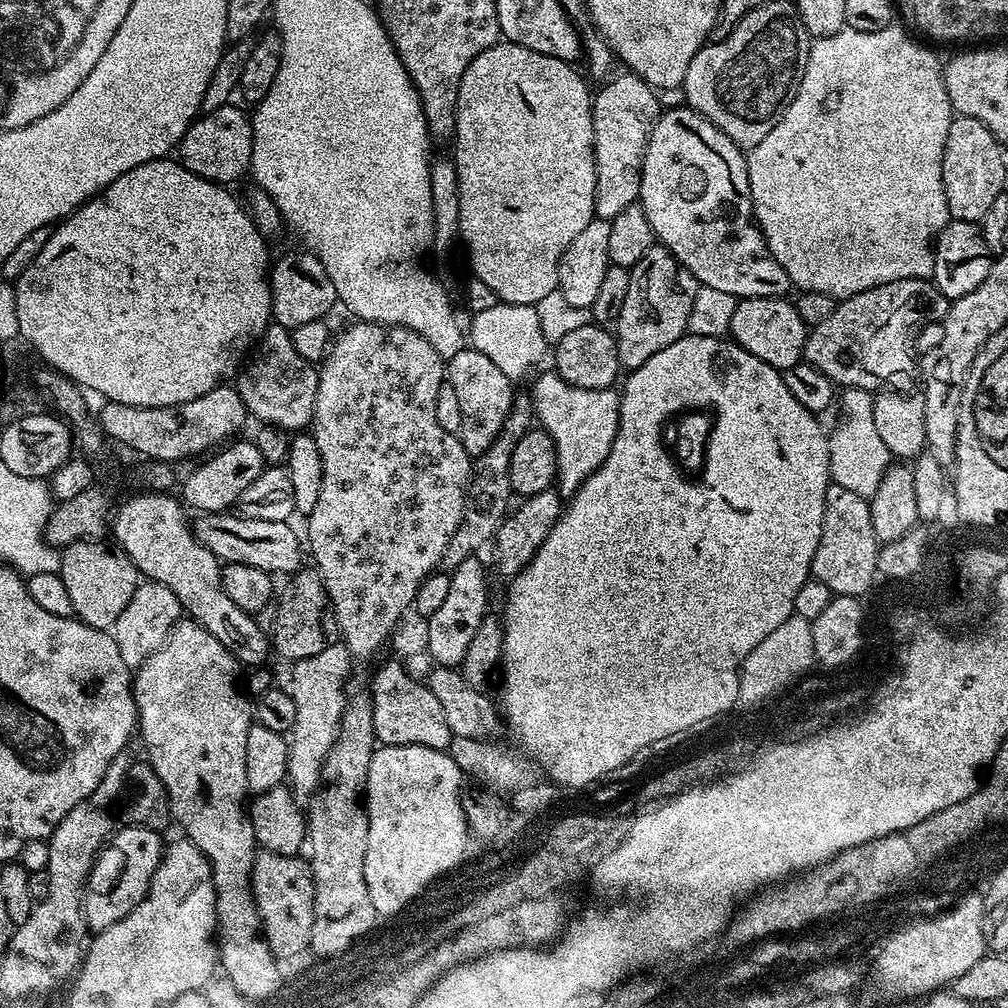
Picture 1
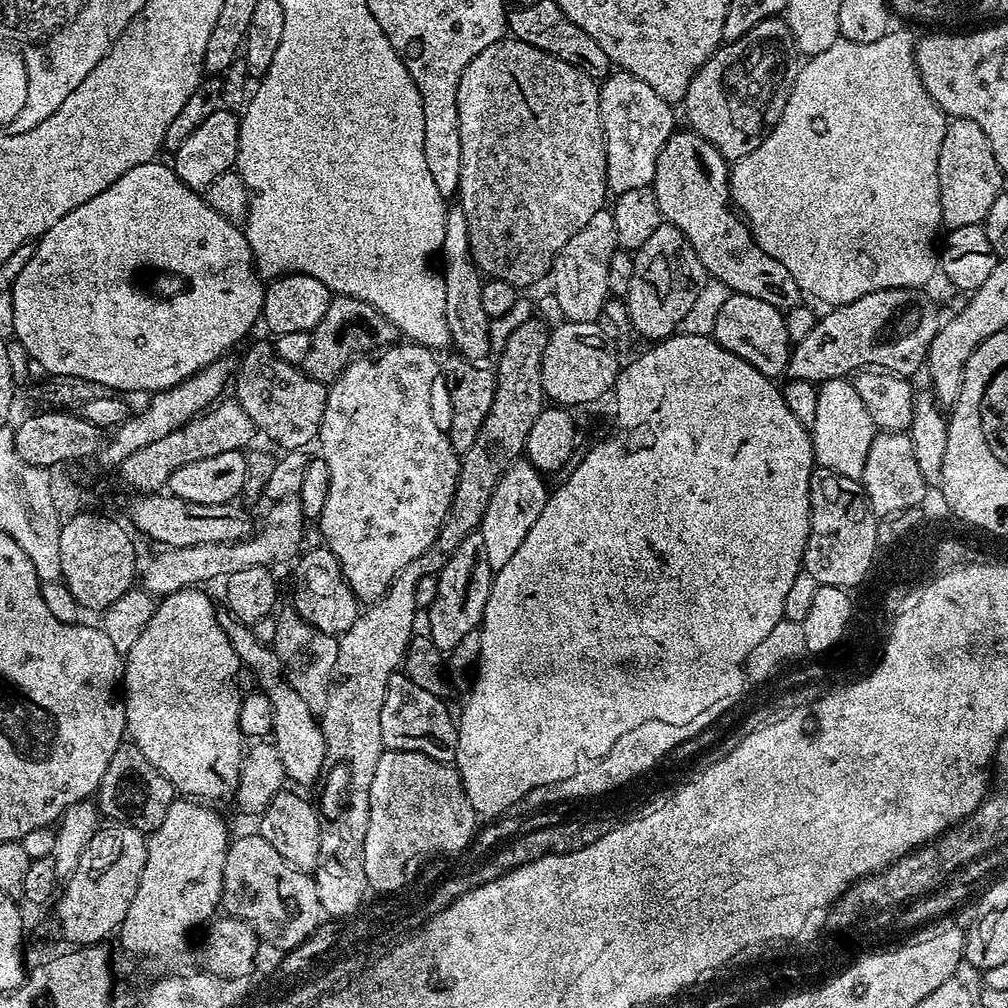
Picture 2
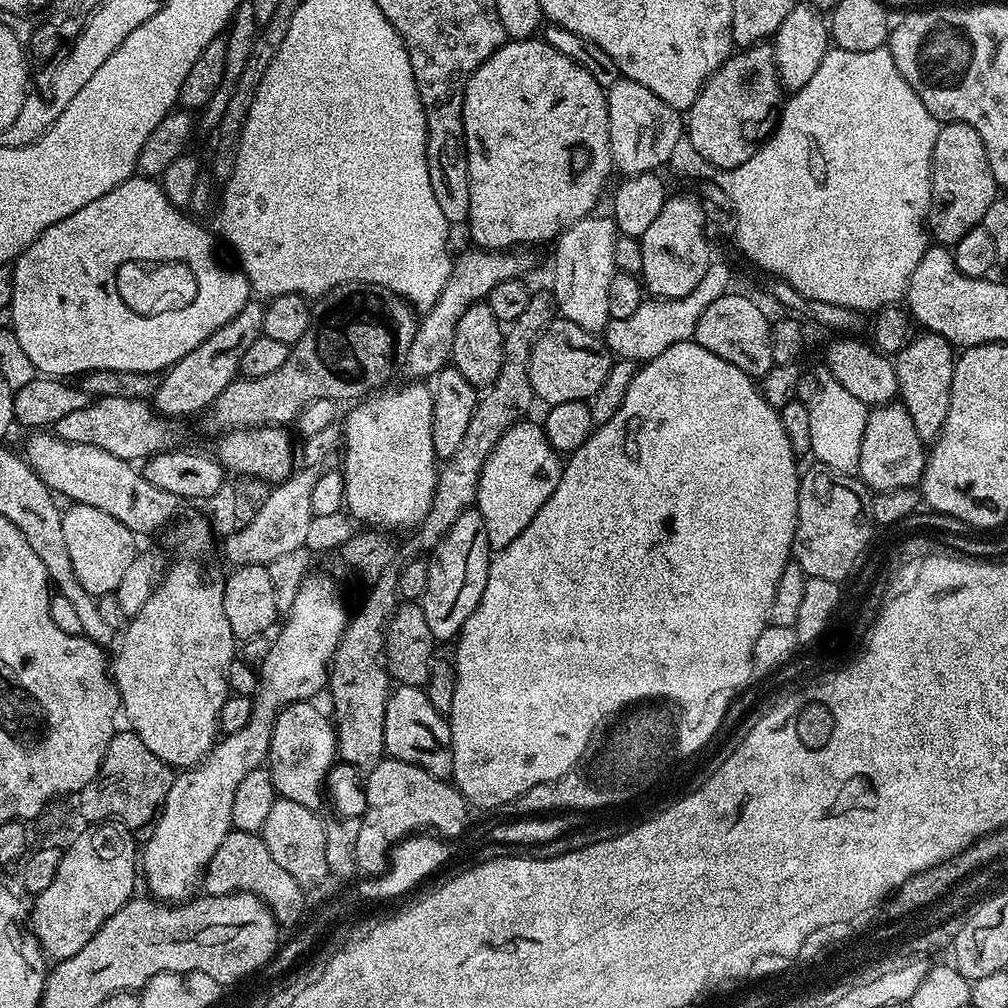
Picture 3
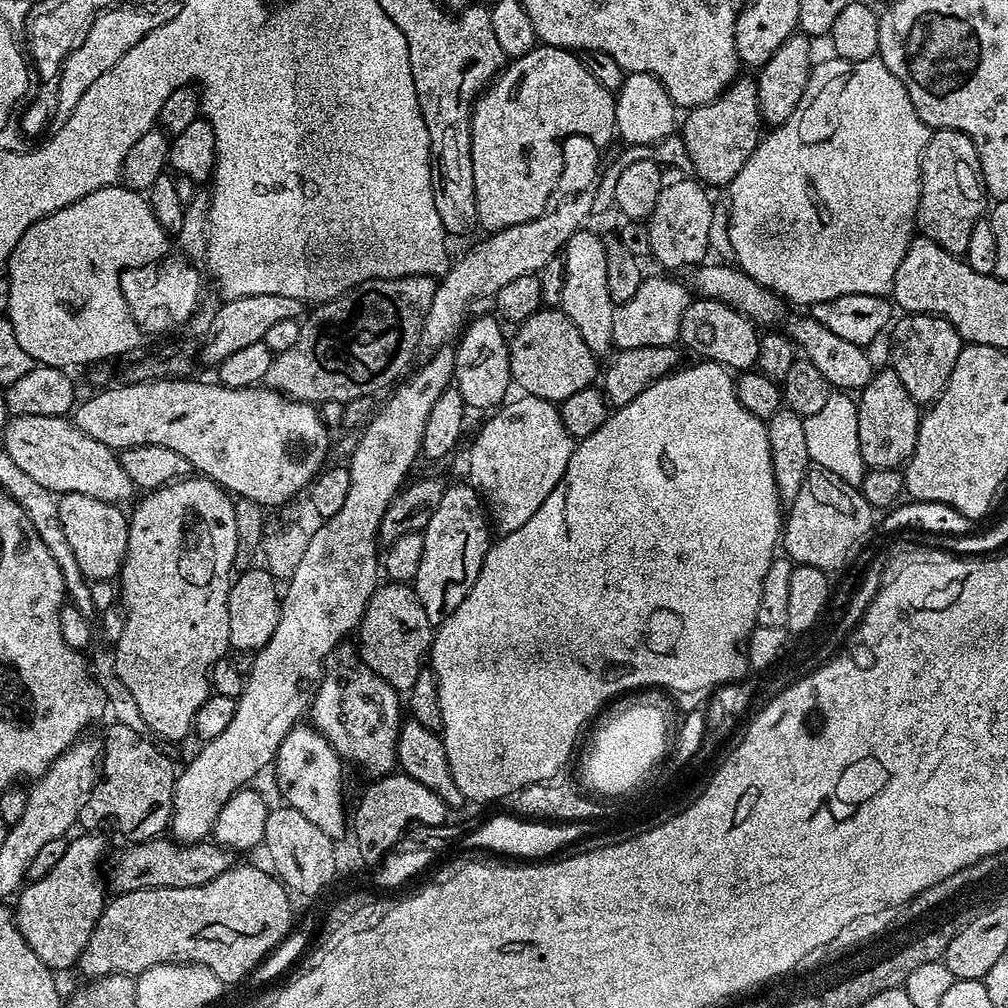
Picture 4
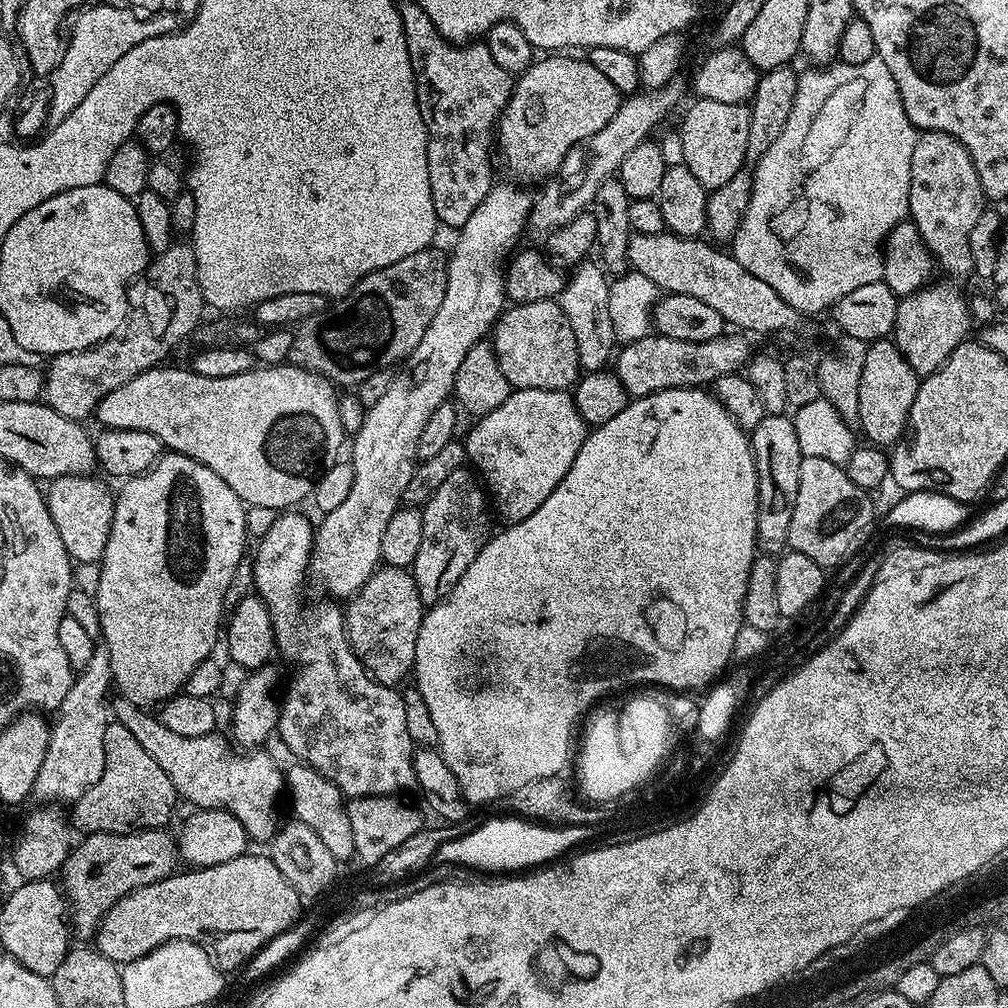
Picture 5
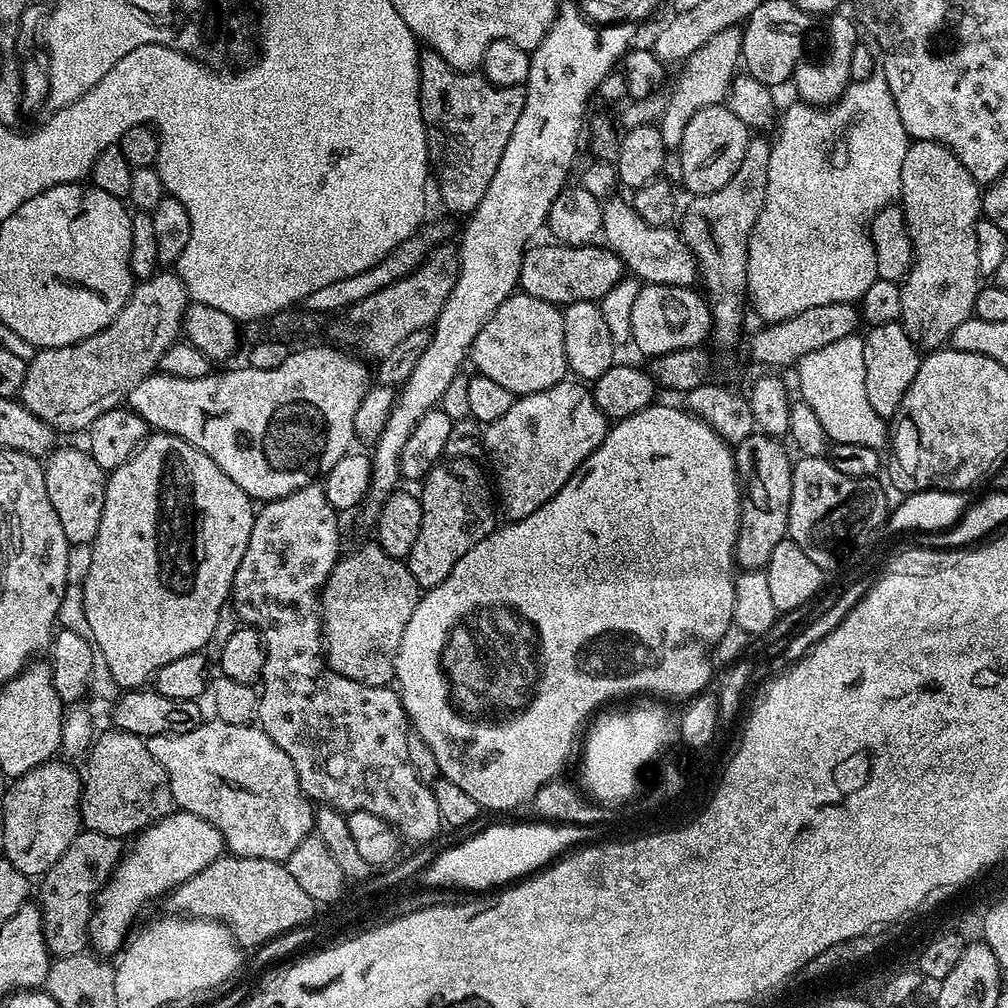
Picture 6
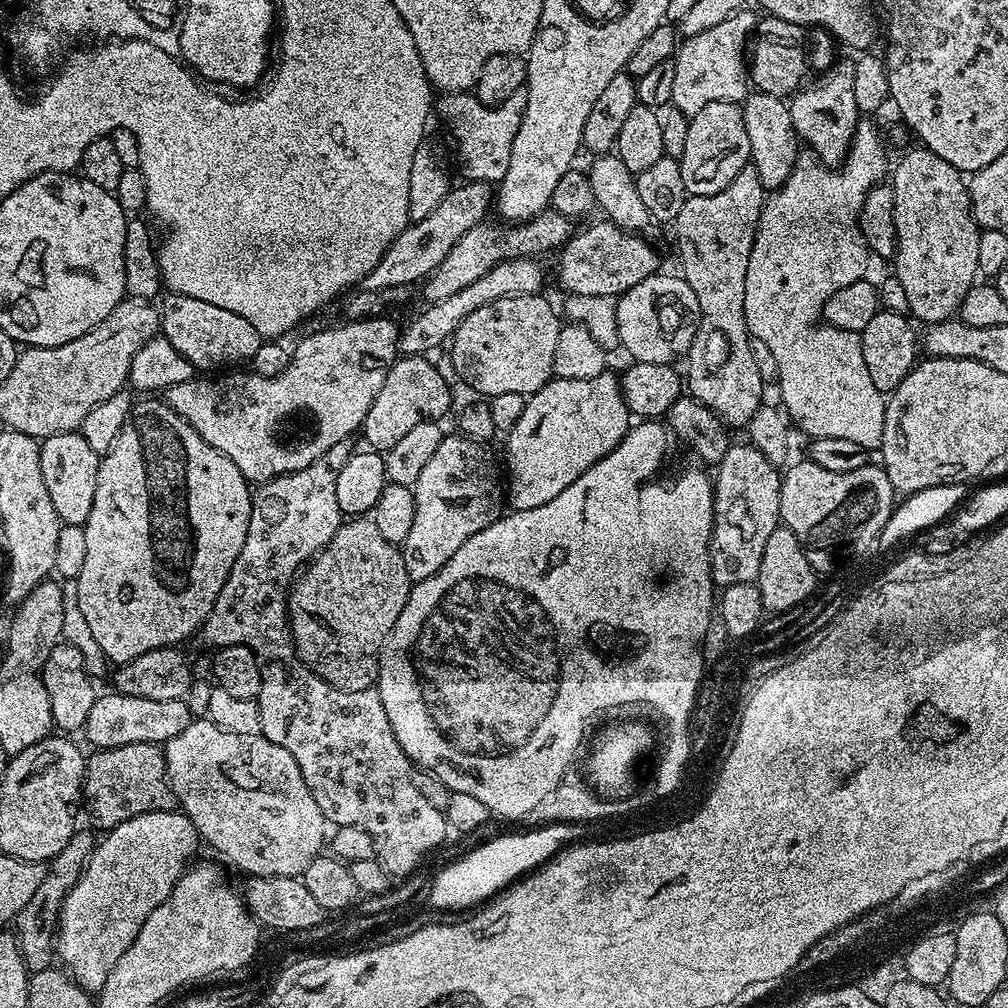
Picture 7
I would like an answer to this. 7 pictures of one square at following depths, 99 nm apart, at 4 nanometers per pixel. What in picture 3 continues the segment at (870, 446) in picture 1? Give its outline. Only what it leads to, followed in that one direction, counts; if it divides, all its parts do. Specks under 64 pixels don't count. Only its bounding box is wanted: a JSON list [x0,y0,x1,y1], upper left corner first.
[808,378,869,474]

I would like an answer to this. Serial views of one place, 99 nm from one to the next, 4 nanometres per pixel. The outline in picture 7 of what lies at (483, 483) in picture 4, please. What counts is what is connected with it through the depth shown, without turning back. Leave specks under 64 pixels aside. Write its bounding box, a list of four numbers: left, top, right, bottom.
[504,370,630,511]

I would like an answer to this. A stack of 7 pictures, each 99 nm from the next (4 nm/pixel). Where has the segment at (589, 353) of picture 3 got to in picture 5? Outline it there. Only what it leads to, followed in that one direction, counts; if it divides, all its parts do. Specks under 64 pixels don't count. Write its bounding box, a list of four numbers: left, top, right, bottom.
[490,300,582,392]

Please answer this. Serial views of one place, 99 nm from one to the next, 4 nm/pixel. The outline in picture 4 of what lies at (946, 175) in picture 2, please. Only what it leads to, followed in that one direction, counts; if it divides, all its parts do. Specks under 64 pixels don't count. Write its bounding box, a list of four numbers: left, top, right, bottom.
[916,129,989,257]

